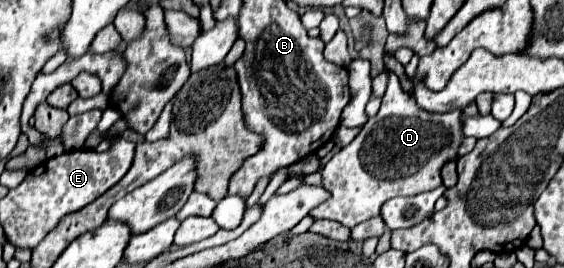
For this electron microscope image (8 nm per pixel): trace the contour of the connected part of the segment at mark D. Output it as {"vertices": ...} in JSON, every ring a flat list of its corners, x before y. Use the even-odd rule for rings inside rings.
{"vertices":[[388,71,388,87,382,97,382,107,380,111,368,119,368,123,360,129,356,139,342,147,320,171,322,173,322,187,330,193,330,197,318,205,316,209,310,211,312,219,330,219,338,221,340,225,346,225,352,229,354,225,368,221,376,215,380,215,380,207,384,201,404,195,418,195,424,191,432,191,442,185,440,169,448,159,456,157,456,151,462,143,462,111,448,111,448,113,428,113,418,103,414,97,402,91,398,77]]}

